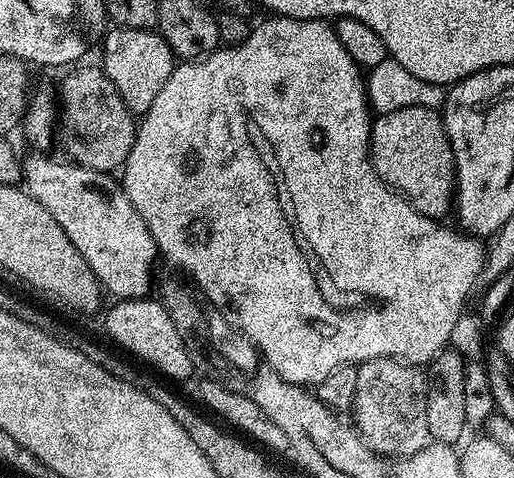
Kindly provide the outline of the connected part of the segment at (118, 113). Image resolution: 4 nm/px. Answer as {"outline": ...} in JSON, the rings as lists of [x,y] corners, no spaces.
{"outline":[[[84,66],[69,70],[64,84],[58,87],[58,119],[62,124],[58,139],[64,142],[64,151],[68,154],[65,156],[71,162],[86,169],[112,173],[123,168],[128,159],[138,123],[122,101],[118,89],[114,89],[110,77],[106,77],[99,66]]]}

